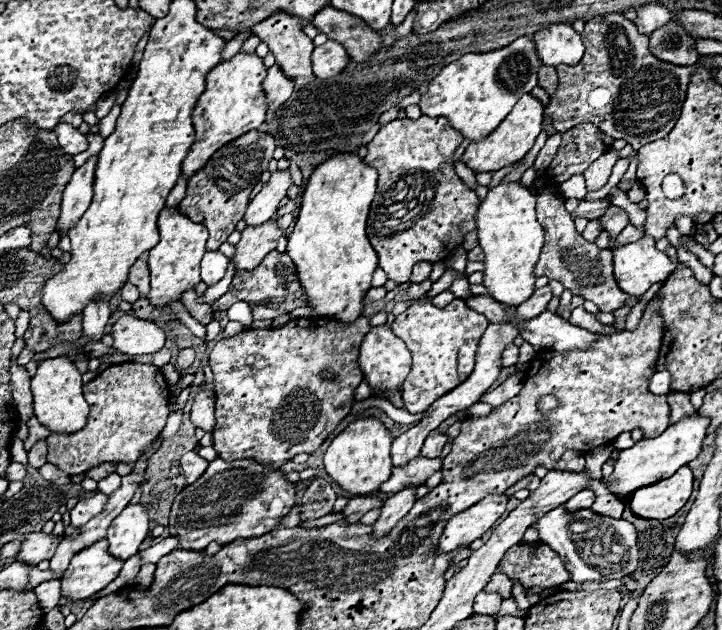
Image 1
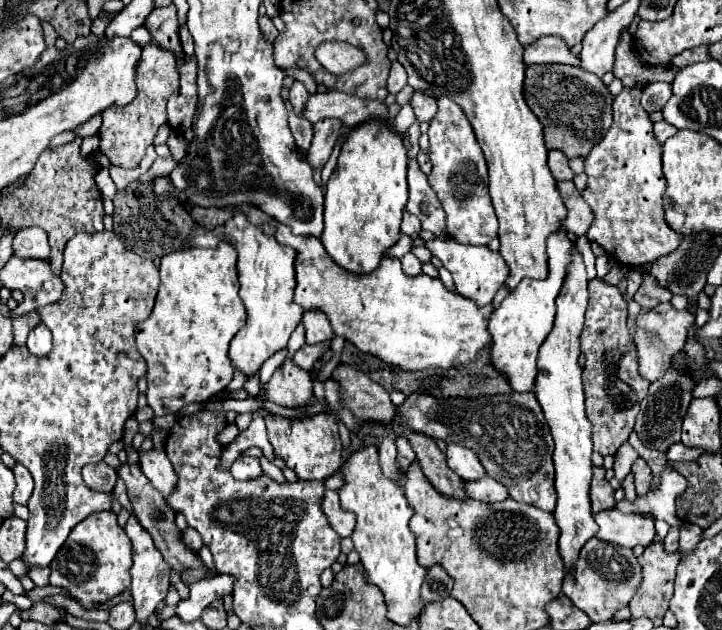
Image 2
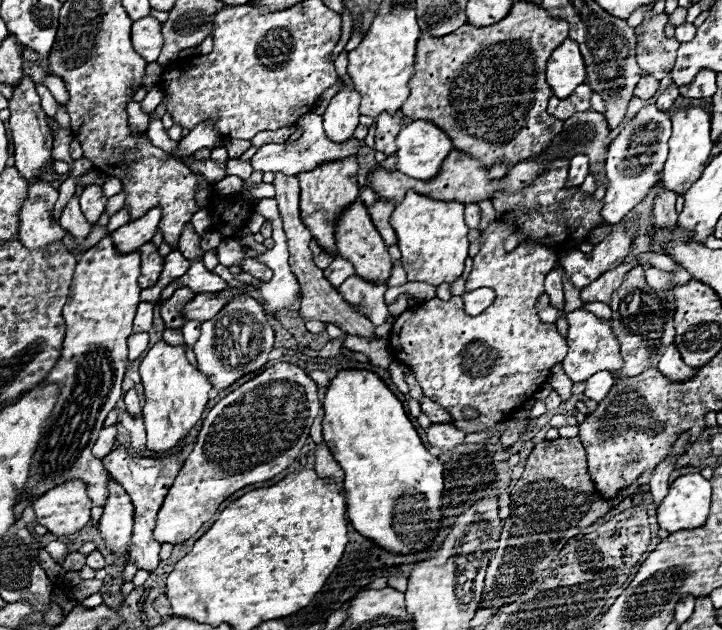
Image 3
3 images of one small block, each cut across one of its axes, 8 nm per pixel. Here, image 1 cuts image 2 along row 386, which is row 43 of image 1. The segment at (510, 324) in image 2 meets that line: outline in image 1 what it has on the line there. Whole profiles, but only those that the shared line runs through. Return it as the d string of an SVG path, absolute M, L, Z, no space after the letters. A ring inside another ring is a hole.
M528 36L486 54L464 54L460 60L450 62L440 70L440 74L430 82L426 94L422 94L418 106L426 116L448 118L452 128L466 140L480 142L480 138L486 138L496 130L496 126L500 126L520 96L528 94L536 86L538 66L538 54Z

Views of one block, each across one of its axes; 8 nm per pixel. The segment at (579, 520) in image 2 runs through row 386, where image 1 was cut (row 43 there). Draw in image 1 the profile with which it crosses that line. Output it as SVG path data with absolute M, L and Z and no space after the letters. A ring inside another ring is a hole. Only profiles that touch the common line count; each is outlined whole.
M552 24L534 34L540 60L546 66L576 64L584 56L584 44L572 24Z

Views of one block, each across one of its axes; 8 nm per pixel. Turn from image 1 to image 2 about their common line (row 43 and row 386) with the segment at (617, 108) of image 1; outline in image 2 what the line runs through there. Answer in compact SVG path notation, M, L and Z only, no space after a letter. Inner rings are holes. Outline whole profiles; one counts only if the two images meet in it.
M594 278L588 282L588 292L590 302L580 336L580 348L586 356L582 382L586 394L586 416L592 424L592 444L594 450L606 456L616 454L620 444L632 432L640 402L648 394L650 382L638 374L636 344L632 342L624 322L624 312L628 312L628 306L620 288Z

